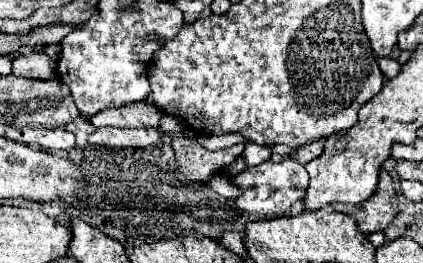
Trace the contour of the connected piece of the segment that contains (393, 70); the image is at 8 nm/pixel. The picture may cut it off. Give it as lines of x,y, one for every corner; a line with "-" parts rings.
380,58
378,66
380,66
384,78
394,78
400,72
400,64
394,58

